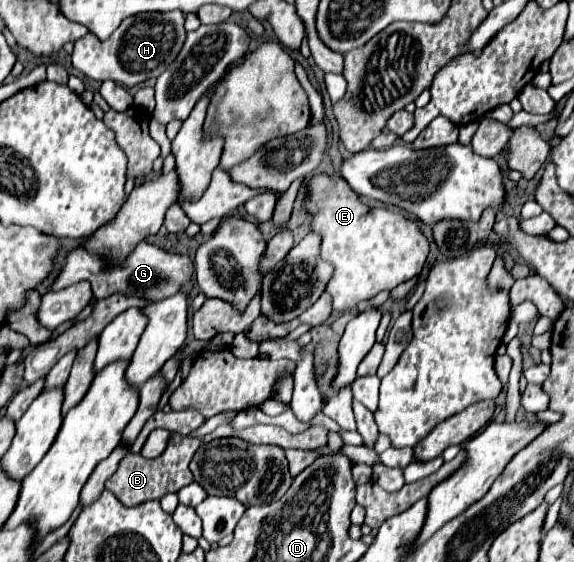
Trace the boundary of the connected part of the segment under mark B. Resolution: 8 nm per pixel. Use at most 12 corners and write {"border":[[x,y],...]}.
{"border":[[172,434],[154,460],[128,452],[106,488],[128,508],[194,480],[198,438]]}

